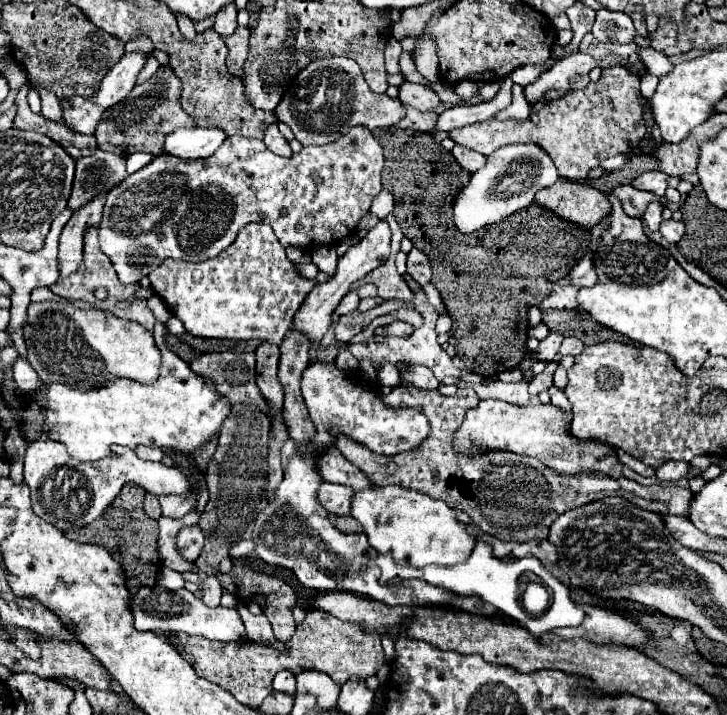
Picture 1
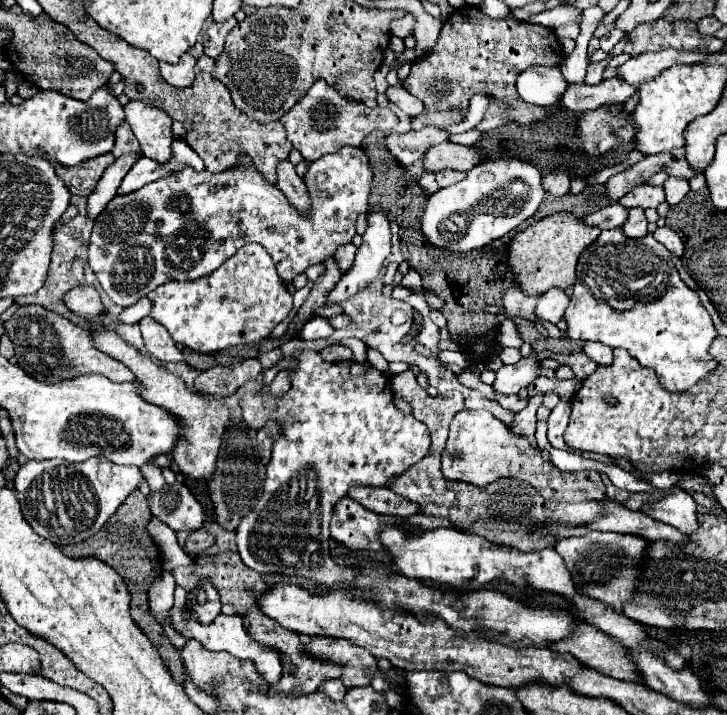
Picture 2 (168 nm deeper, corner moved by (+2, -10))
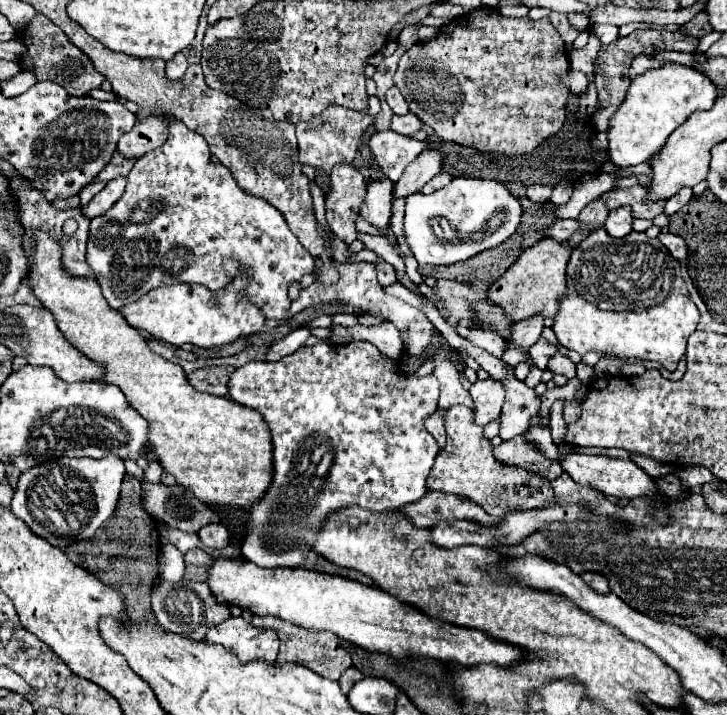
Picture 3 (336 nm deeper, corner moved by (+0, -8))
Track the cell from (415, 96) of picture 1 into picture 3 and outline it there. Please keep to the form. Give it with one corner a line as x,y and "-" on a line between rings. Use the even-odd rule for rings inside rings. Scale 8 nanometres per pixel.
395,86
387,90
387,94
385,94
385,100
387,100
389,108
393,110
393,114
397,114
397,116
403,116
403,114
407,114
407,112
409,112
405,98
401,96
401,92
399,92
399,90
395,90

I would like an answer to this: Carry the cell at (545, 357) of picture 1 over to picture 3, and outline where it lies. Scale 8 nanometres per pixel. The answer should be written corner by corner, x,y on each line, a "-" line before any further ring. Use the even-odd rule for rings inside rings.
491,378
477,380
469,394
473,400
473,418
479,426
485,426
501,414
501,406
505,402
505,388
501,382

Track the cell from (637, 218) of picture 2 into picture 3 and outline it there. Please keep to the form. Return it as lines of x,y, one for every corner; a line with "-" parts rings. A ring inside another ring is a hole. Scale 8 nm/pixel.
617,208
617,210
611,210
609,216
607,216
607,222
605,222
605,230
611,238
623,238
631,232
631,222
633,222
633,216
631,216
631,208

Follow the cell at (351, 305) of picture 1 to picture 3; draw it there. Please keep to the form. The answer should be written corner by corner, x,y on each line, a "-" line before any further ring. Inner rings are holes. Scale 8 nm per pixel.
297,328
297,330
293,330
293,332
289,332
283,340
275,342
275,344
269,348
265,360
269,360
269,362
277,362
277,360
281,360
281,358
293,354
295,350
299,350
299,348
303,346
303,342
307,340
309,334
311,334
309,328

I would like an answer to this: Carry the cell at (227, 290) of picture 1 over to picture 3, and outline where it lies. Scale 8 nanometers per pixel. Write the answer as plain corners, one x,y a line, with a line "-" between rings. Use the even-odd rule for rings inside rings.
237,276
231,286
215,294
199,284
171,284
155,288
137,302
123,306
121,314
129,326
145,330
151,338
171,346
193,344
199,348
211,348
219,344
229,344
239,336
259,332
265,324
259,308
243,300
243,290
247,282
249,280
245,276

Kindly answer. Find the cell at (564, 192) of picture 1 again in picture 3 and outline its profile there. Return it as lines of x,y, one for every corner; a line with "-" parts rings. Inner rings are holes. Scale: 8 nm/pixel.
551,238
539,240
535,246
527,248
519,260
489,288
489,300
495,302
511,322
521,322
537,314
553,318
559,308
559,298
565,294
565,268
571,252
573,250
569,246
557,244

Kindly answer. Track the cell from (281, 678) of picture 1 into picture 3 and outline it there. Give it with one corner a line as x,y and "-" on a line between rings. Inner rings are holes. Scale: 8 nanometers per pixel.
227,618
219,626
213,626
207,632
209,642
217,642
223,646
231,646
233,652
243,660
267,660
275,662
279,650
279,638
275,630
255,628
251,622
243,618

